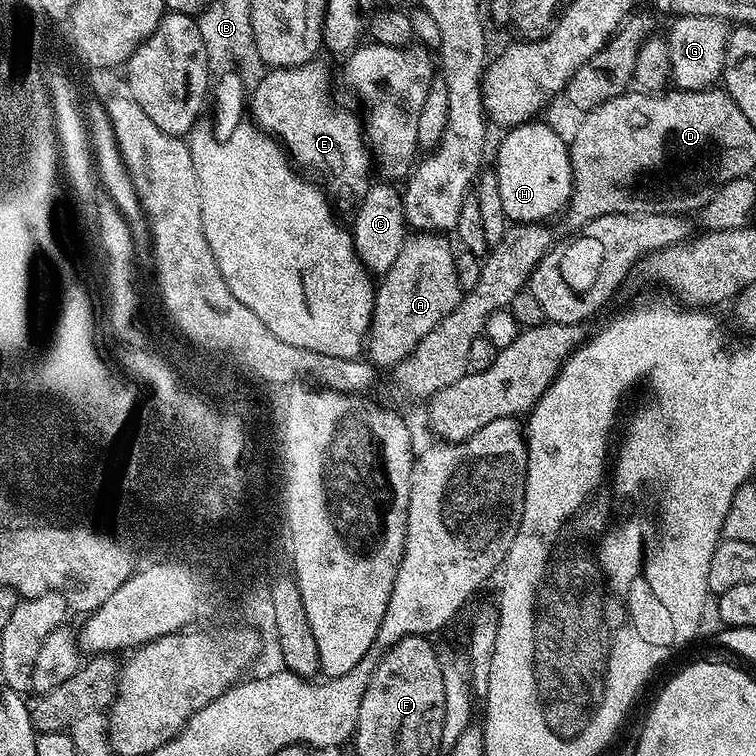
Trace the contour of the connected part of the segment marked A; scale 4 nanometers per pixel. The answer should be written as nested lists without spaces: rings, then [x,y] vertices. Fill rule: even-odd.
[[[416,232],[409,235],[398,258],[377,285],[368,339],[365,340],[367,359],[377,367],[395,367],[414,347],[458,306],[463,288],[458,282],[456,252],[448,249],[443,235]]]

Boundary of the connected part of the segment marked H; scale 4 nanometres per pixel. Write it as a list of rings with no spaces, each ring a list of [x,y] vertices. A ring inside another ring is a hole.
[[[517,124],[503,133],[496,148],[494,170],[498,174],[498,190],[502,193],[502,210],[509,221],[518,224],[535,224],[551,221],[551,216],[559,217],[567,209],[572,196],[572,167],[568,157],[568,144],[548,124]]]

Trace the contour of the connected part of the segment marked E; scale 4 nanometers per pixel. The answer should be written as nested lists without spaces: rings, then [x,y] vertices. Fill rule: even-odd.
[[[320,62],[303,64],[297,68],[273,68],[265,71],[258,86],[250,92],[250,116],[256,119],[253,120],[255,127],[279,141],[284,151],[301,169],[309,168],[304,170],[324,175],[323,187],[337,213],[351,213],[366,198],[373,185],[371,176],[372,172],[374,176],[374,157],[368,147],[364,125],[359,115],[332,108],[332,100],[328,97],[328,72]]]

